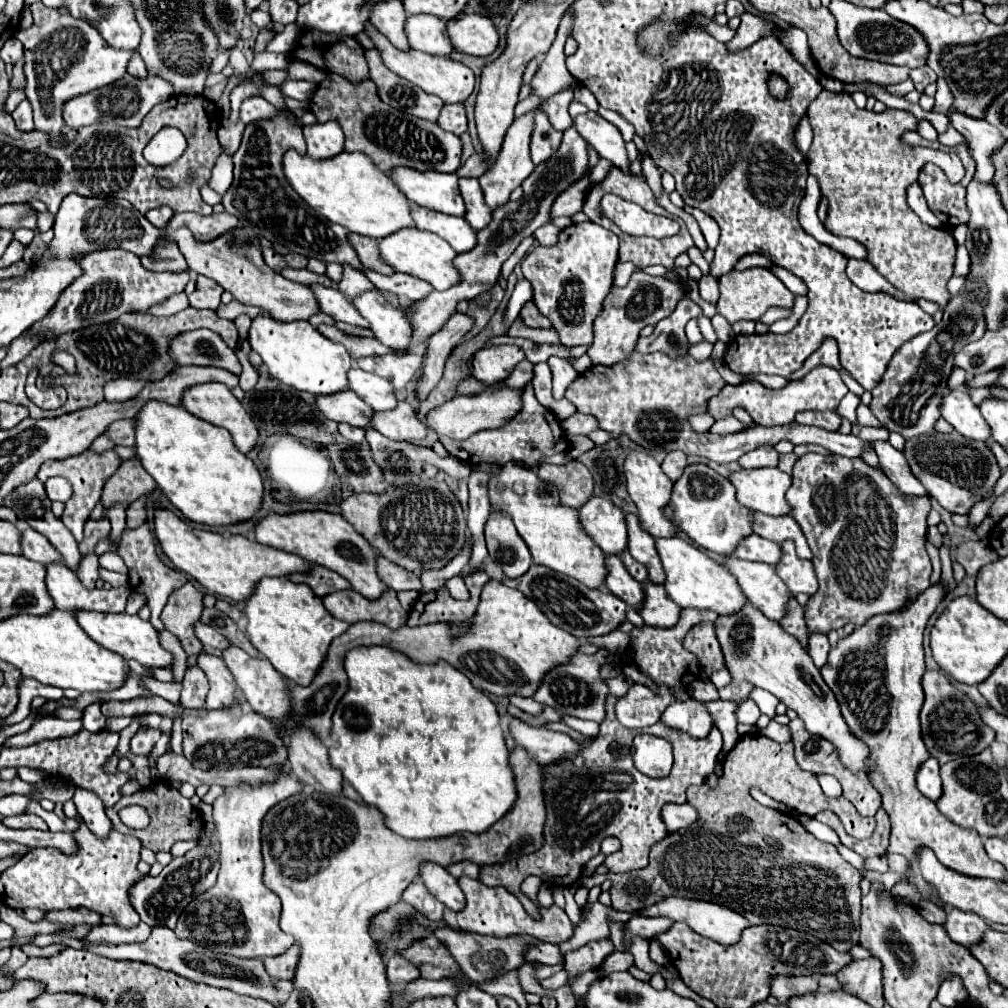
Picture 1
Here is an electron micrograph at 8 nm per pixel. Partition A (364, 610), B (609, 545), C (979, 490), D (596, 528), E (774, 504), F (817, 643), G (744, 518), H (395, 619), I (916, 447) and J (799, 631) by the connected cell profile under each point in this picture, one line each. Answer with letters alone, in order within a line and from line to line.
A H
B D
C I
E
F
G
J

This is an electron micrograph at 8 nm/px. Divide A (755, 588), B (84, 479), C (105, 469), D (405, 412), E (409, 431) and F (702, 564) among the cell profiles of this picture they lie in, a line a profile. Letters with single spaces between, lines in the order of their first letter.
A
B C
D E
F

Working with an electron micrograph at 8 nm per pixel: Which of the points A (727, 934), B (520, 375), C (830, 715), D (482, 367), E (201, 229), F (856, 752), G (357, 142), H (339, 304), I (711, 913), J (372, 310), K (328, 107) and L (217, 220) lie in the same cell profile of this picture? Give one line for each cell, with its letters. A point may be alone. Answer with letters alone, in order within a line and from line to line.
A I
B
C F
D
E L
G K
H
J

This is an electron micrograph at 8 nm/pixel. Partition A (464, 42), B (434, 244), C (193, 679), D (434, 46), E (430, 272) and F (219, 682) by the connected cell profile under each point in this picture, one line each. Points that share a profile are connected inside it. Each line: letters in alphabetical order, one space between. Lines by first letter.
A
B E
C
D
F

